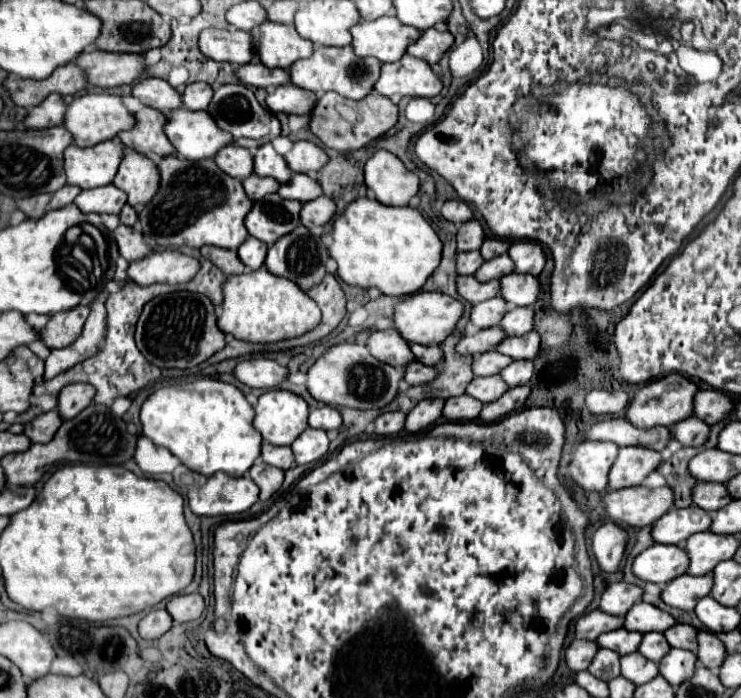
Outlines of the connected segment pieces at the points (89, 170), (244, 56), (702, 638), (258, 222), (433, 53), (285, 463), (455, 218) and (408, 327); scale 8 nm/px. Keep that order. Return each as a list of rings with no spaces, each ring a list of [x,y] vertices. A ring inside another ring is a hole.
[[[111,140],[99,142],[89,148],[79,148],[71,144],[63,154],[67,184],[81,188],[111,184],[121,162],[121,152],[123,146]]]
[[[237,28],[203,30],[199,34],[199,48],[207,58],[223,60],[223,62],[237,64],[237,66],[251,62],[255,54],[251,34],[237,30]]]
[[[699,630],[699,634],[697,634],[697,660],[705,668],[713,670],[713,668],[721,666],[723,658],[725,658],[723,642],[717,636],[713,636],[711,632]]]
[[[269,194],[261,200],[253,202],[245,218],[245,226],[251,236],[271,246],[283,234],[289,234],[299,224],[301,202],[283,200],[279,194]]]
[[[433,26],[433,28],[427,28],[421,32],[421,38],[407,48],[407,54],[423,58],[427,64],[433,66],[451,48],[451,44],[453,44],[451,32]]]
[[[263,442],[261,446],[261,458],[271,464],[271,466],[277,466],[281,470],[287,470],[293,466],[293,452],[289,446],[273,446],[273,444],[267,444]]]
[[[447,200],[441,208],[441,214],[445,220],[453,222],[453,224],[463,224],[465,220],[471,220],[471,208],[463,202],[463,200]]]
[[[415,292],[411,296],[403,296],[395,304],[395,314],[393,314],[393,328],[405,338],[407,342],[417,342],[417,344],[441,344],[455,328],[459,316],[463,314],[461,302],[455,298],[441,294],[441,292]]]

